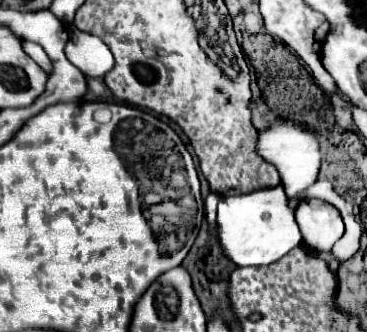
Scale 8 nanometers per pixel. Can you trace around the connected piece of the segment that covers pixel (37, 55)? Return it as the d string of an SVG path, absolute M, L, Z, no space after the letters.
M23 41L23 49L48 75L52 73L52 61L50 61L50 57L44 53L44 49L40 45L30 41Z

